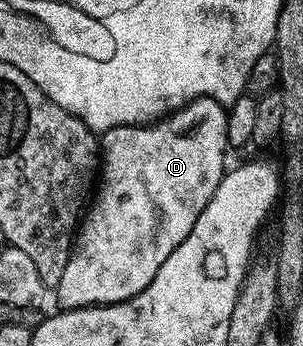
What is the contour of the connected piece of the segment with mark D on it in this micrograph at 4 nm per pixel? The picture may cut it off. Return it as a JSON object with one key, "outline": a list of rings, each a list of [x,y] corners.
{"outline":[[[208,96],[191,101],[190,104],[185,105],[183,108],[178,108],[170,116],[164,116],[158,122],[126,124],[125,126],[110,128],[107,132],[102,133],[101,179],[97,184],[97,195],[94,197],[94,200],[96,199],[95,205],[93,205],[93,200],[90,207],[86,209],[85,215],[81,220],[81,227],[77,232],[77,239],[74,241],[71,250],[71,257],[65,266],[65,274],[61,274],[61,282],[57,282],[57,286],[53,289],[53,296],[59,299],[58,307],[63,310],[70,310],[73,308],[89,308],[100,304],[120,304],[123,300],[131,300],[137,294],[141,294],[141,290],[145,290],[149,286],[149,282],[153,282],[157,270],[161,270],[161,266],[165,266],[165,258],[169,258],[169,254],[173,254],[173,250],[177,250],[179,242],[184,240],[189,230],[193,230],[197,218],[201,218],[201,210],[205,210],[209,198],[213,198],[217,186],[225,175],[223,163],[227,160],[227,152],[229,153],[229,145],[227,143],[227,108],[224,105],[218,104],[216,100],[211,100]]]}

